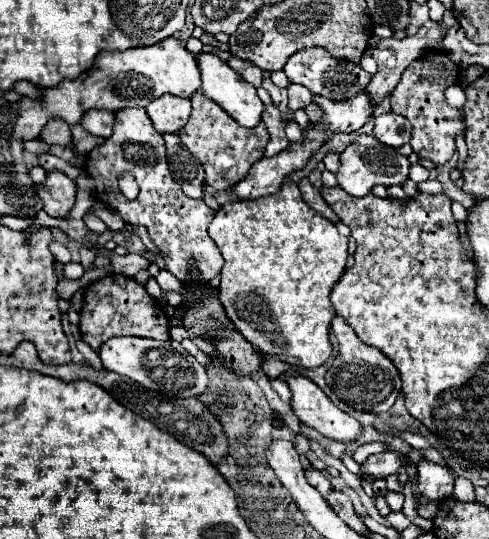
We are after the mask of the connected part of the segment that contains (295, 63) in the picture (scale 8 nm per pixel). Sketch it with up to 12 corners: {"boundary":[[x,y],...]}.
{"boundary":[[324,48],[296,52],[284,64],[290,82],[336,102],[364,92],[360,64]]}

